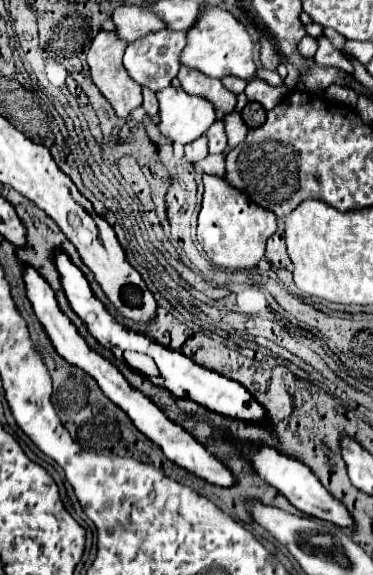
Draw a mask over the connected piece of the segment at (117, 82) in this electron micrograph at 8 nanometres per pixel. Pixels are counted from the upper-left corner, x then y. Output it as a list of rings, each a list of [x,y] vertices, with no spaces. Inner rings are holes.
[[[99,31],[99,35],[93,39],[89,55],[87,55],[87,65],[89,65],[89,71],[91,71],[91,81],[101,91],[101,95],[111,103],[111,107],[117,113],[117,117],[123,117],[123,119],[129,117],[129,113],[135,107],[141,105],[141,87],[139,87],[139,83],[135,83],[127,75],[127,71],[125,71],[125,67],[121,63],[125,47],[127,47],[125,43],[119,43],[119,39],[115,39],[115,33]]]

